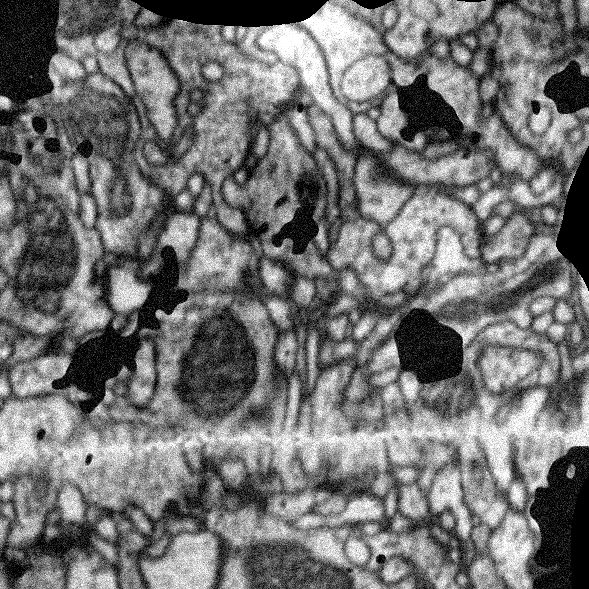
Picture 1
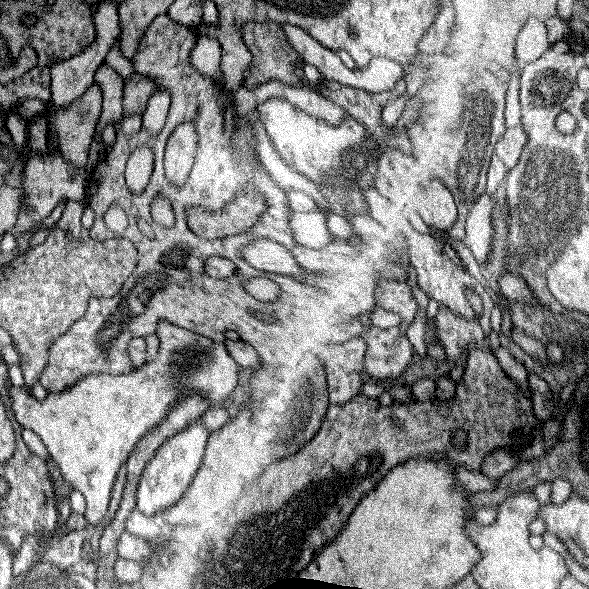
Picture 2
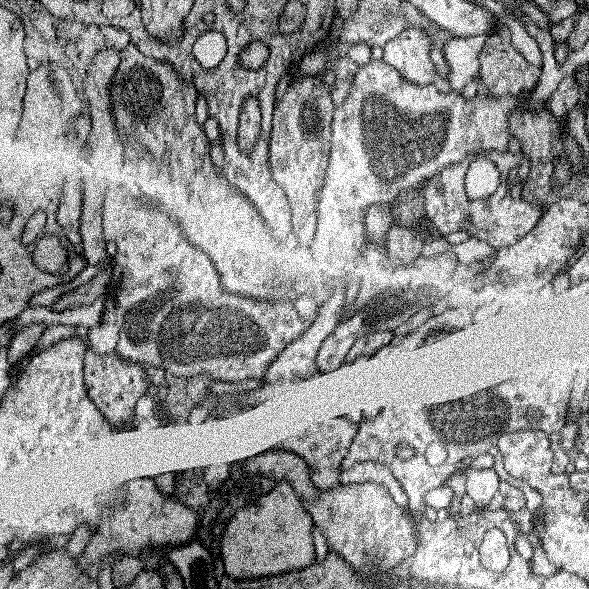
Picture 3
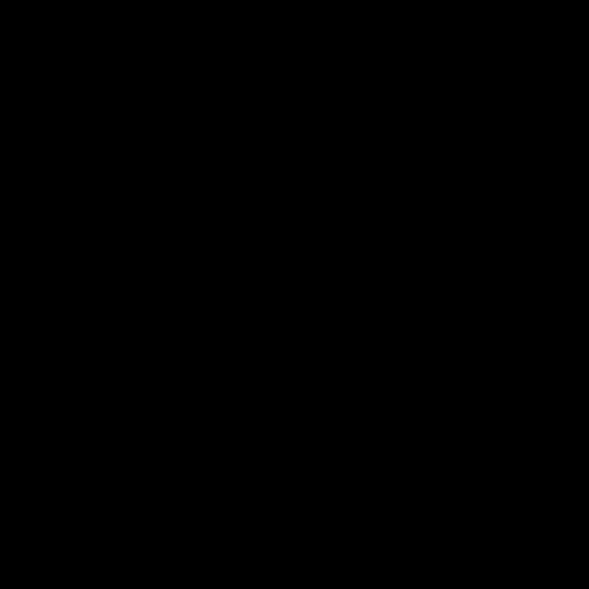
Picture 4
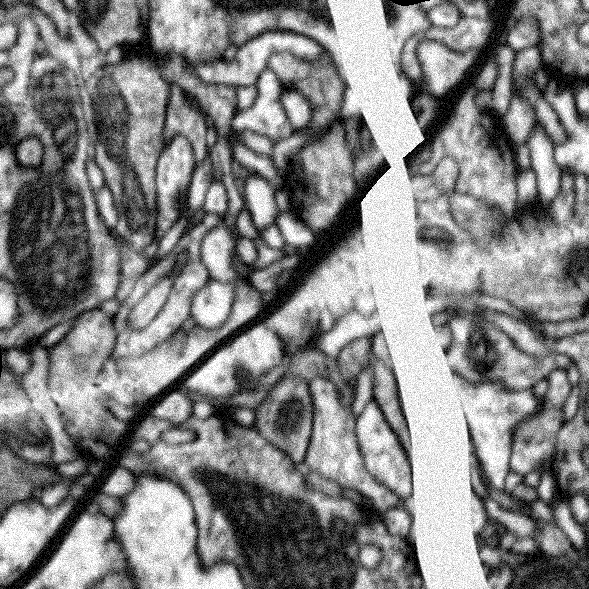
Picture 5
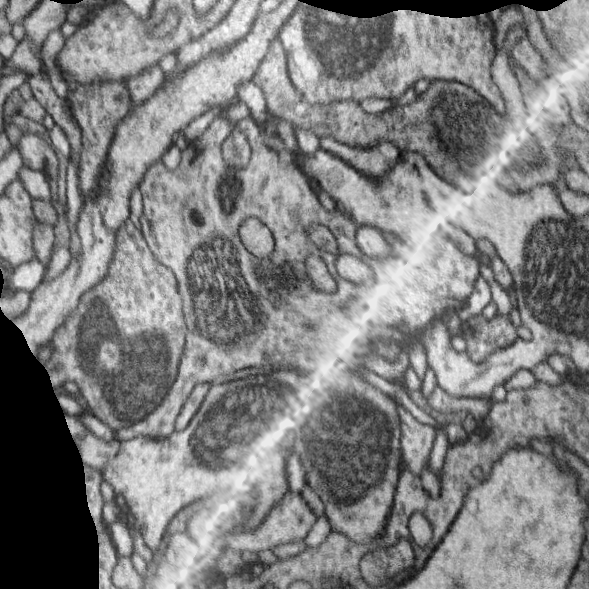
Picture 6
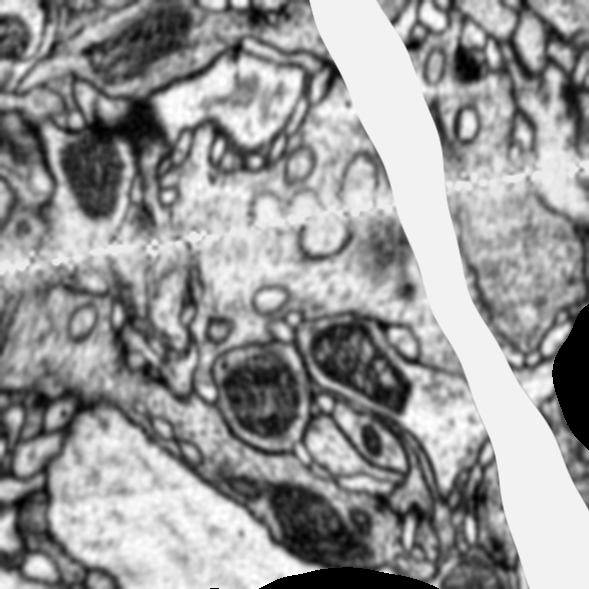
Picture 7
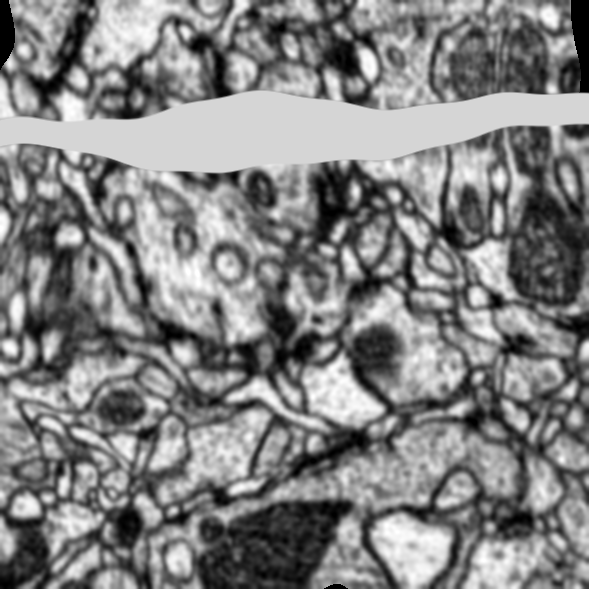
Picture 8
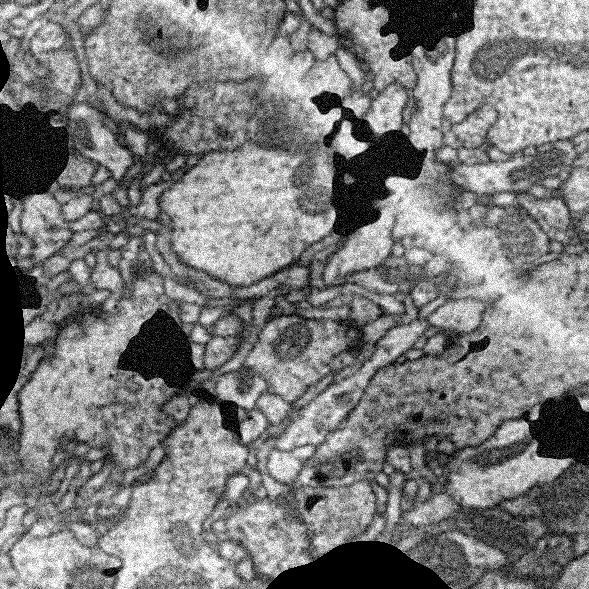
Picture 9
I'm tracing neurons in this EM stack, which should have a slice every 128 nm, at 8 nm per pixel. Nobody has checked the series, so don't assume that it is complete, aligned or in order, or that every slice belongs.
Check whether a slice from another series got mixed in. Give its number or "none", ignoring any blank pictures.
9

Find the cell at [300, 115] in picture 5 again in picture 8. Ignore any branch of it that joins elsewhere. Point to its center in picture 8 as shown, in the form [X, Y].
[290, 42]

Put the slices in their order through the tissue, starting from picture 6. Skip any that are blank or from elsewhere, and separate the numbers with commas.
6, 7, 2, 5, 8, 1, 3

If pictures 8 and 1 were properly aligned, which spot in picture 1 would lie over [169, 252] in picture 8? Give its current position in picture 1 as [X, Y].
[396, 266]

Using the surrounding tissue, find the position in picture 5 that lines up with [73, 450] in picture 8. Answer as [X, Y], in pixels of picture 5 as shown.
[545, 417]

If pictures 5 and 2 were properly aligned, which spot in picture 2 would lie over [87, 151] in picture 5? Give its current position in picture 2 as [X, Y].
[510, 132]

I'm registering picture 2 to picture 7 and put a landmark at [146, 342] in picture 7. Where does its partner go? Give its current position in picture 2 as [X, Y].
[415, 369]

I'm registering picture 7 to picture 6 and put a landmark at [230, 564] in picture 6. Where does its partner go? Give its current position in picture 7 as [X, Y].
[390, 504]

